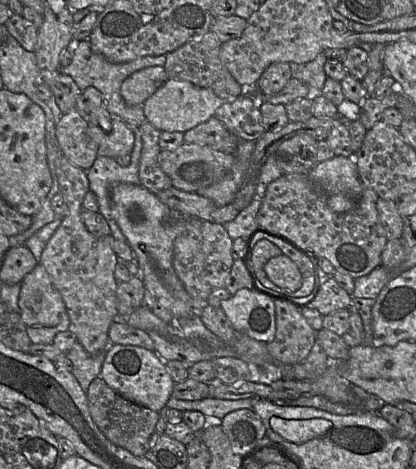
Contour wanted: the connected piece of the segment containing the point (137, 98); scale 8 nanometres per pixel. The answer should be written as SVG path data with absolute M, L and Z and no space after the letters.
M163 66L146 67L124 80L120 94L130 106L143 105L168 79Z

